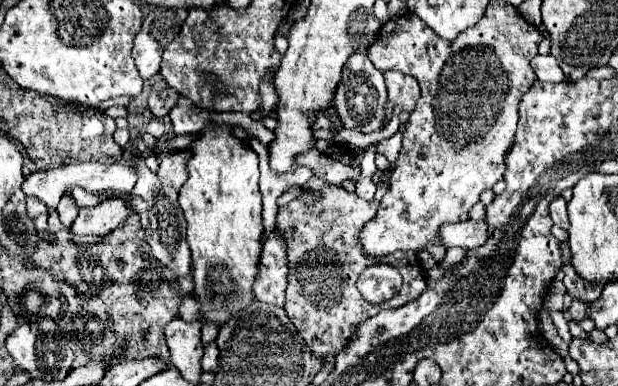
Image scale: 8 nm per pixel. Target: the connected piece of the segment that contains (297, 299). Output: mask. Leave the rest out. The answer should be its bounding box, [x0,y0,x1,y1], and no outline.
[276,178,426,358]

